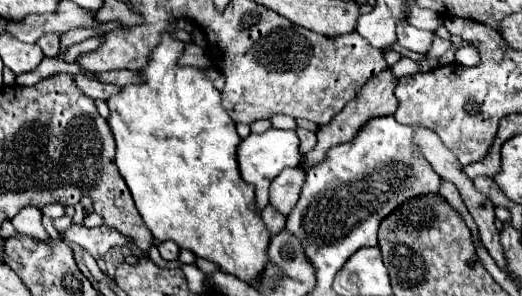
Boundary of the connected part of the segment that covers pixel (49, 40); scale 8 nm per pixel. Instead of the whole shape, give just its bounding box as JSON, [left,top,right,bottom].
[37,34,59,56]

